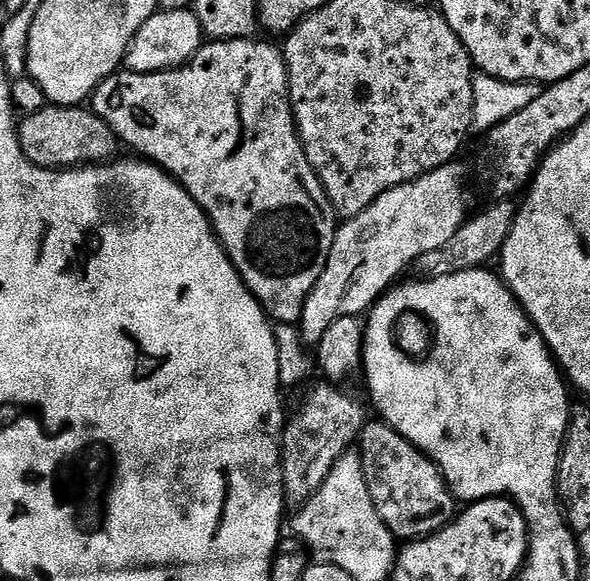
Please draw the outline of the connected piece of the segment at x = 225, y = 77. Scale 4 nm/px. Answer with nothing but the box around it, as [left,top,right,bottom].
[91,37,339,324]

